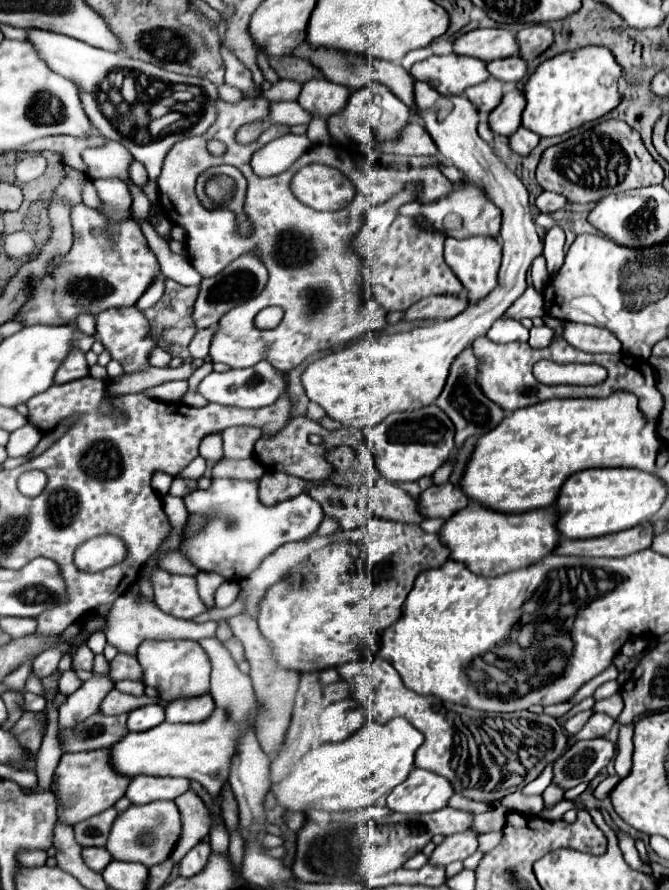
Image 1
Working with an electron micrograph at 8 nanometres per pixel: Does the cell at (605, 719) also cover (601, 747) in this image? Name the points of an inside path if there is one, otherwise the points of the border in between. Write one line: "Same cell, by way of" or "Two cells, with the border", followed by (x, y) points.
Two cells, with the border (566, 749), (572, 748), (577, 742), (580, 742), (581, 740), (605, 737)

